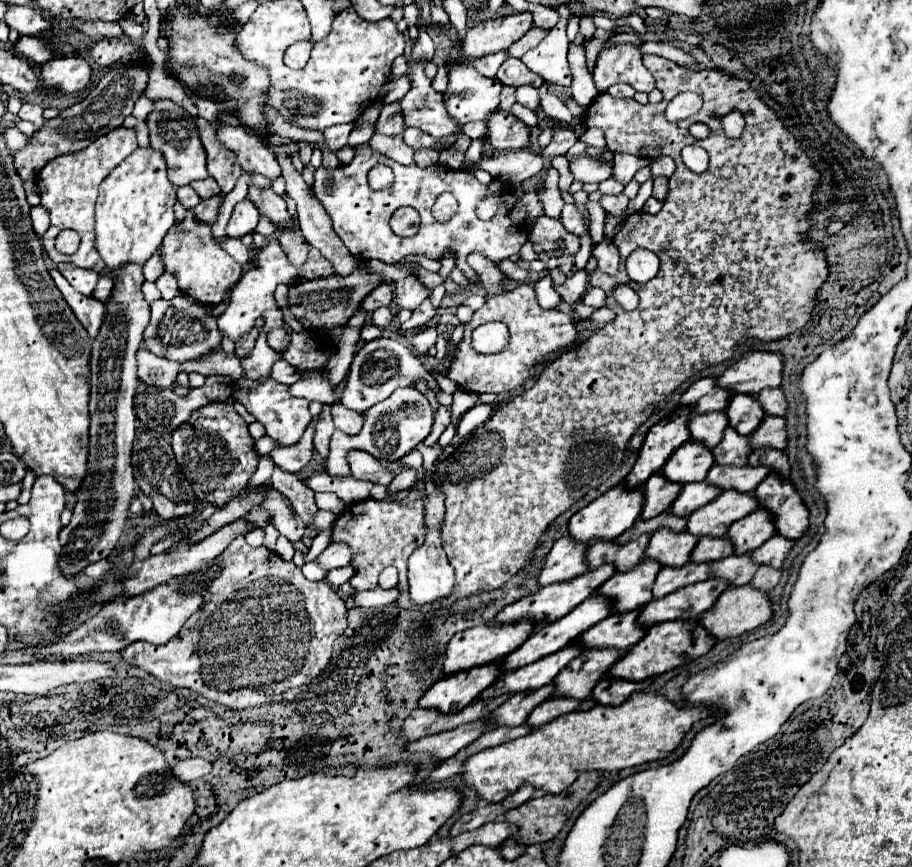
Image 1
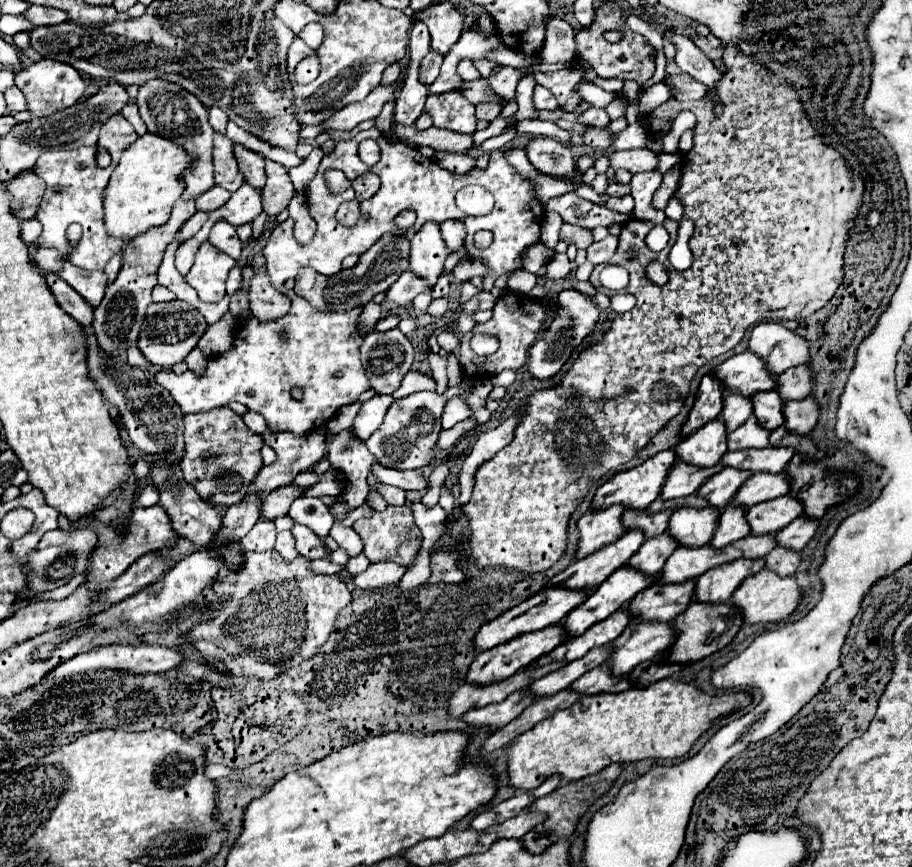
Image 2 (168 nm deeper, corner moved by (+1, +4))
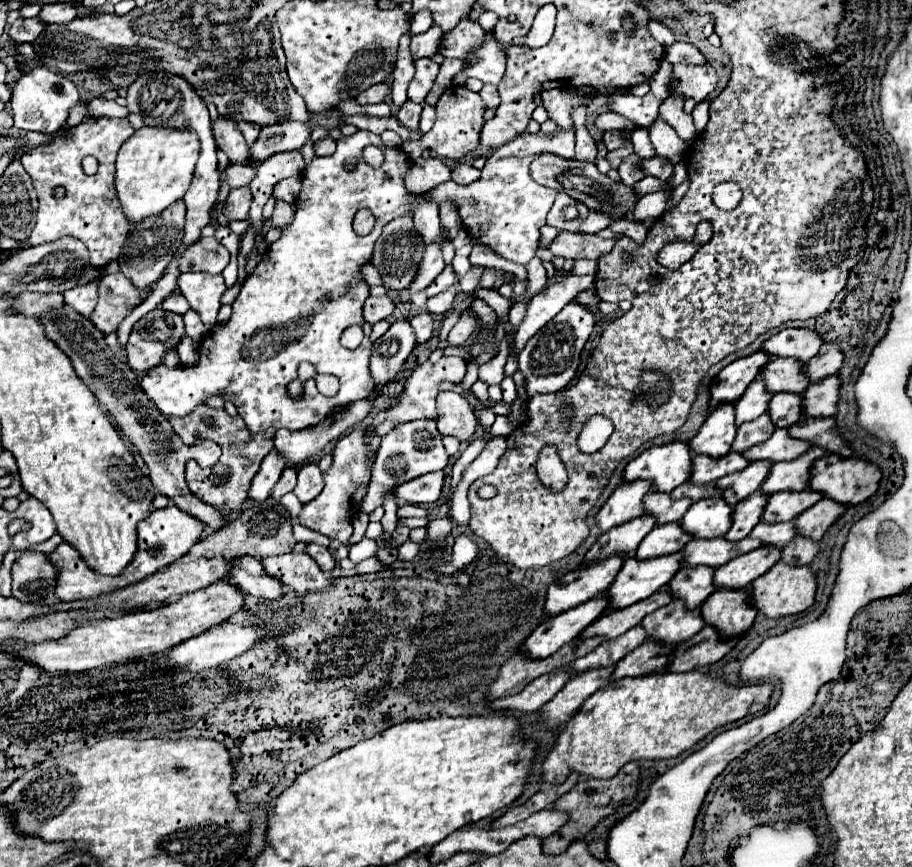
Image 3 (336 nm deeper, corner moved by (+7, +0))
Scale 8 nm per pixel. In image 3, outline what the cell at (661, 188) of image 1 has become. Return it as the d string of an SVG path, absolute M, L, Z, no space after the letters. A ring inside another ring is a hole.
M560 232L550 244L550 250L554 252L554 256L562 258L598 260L602 254L612 250L616 241L618 239L602 240L596 234L584 234L584 232Z

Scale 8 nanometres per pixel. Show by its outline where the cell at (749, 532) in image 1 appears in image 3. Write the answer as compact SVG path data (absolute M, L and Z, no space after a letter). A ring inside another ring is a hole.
M802 490L802 492L776 492L768 498L762 514L762 522L766 524L780 524L790 522L810 506L814 506L820 498L820 492Z

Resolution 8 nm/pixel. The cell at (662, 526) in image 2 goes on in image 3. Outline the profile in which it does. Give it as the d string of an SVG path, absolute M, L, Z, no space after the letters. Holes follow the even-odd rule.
M648 492L644 496L644 514L650 514L656 518L656 526L678 522L684 512L688 510L688 504L692 500L670 500L670 494L664 492Z

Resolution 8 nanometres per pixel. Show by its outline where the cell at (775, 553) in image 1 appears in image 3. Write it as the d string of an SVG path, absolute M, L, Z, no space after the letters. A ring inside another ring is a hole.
M822 498L818 504L814 504L812 508L804 510L796 520L796 534L810 538L812 542L820 542L820 538L824 536L824 532L828 530L828 526L846 510L846 506Z

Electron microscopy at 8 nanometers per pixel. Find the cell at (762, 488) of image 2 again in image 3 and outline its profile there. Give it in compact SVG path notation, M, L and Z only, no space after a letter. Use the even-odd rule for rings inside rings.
M810 448L806 454L802 454L800 458L792 460L792 462L776 462L770 468L768 478L764 480L764 484L760 486L760 492L764 492L766 496L774 494L774 492L802 492L808 488L808 478L810 478L810 466L816 458L824 456L822 448Z

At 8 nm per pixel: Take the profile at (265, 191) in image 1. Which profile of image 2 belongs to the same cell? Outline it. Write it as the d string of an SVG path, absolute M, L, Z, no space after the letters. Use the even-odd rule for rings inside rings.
M234 144L234 156L238 160L240 172L244 174L246 182L252 184L254 188L262 188L266 184L266 174L264 174L264 156L244 148L242 144Z

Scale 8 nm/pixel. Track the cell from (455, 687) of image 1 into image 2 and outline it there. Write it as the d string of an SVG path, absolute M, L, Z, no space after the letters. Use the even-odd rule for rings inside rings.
M562 622L552 624L548 628L542 628L538 632L528 632L522 634L506 644L500 644L498 648L490 648L484 650L476 660L474 666L470 666L470 676L468 682L472 684L490 684L490 680L502 680L502 678L510 678L514 672L530 666L532 662L536 662L540 656L550 654L558 644L562 644L566 640L566 626Z

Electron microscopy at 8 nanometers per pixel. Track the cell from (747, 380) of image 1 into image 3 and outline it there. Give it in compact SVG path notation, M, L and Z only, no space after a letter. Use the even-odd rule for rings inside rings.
M782 328L780 332L772 334L762 344L762 352L770 356L786 356L796 358L806 364L812 356L818 354L822 340L816 332L802 330L802 328Z

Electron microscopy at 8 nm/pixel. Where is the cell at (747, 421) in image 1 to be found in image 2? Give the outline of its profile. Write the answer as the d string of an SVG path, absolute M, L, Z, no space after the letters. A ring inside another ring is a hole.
M776 390L754 394L752 404L754 404L754 416L758 418L758 422L764 428L774 430L784 424L784 414L782 414L784 400L780 398L780 394Z

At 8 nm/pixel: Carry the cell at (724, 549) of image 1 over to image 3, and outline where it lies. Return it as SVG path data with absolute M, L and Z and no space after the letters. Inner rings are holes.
M758 490L752 496L748 496L746 500L740 500L740 504L736 504L734 514L732 514L732 526L724 534L724 538L730 542L738 542L738 540L746 538L752 532L752 528L760 522L766 500L768 498Z

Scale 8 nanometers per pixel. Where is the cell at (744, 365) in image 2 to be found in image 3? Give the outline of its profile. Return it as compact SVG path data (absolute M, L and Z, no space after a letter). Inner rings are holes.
M770 358L770 362L760 370L758 378L764 382L770 394L794 392L802 394L808 388L808 380L802 374L802 364L794 358Z

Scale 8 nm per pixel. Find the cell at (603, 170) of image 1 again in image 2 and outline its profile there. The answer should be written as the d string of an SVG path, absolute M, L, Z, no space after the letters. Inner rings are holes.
M648 148L614 152L614 154L610 156L610 168L614 168L614 170L626 168L626 170L630 170L632 174L658 170L658 154L650 152Z

